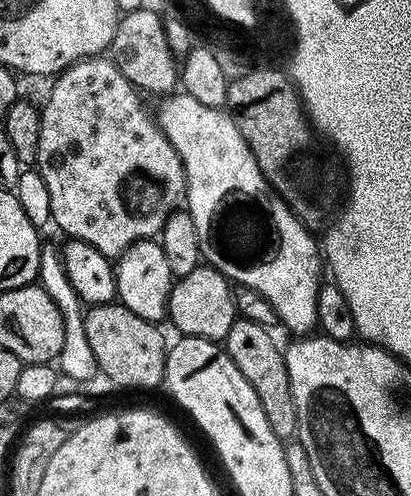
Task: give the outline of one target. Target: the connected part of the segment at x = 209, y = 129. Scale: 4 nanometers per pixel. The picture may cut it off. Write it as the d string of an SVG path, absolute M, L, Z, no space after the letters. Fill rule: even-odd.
M186 93L169 94L161 103L164 104L161 105L160 111L158 110L158 122L166 133L170 145L174 145L174 149L178 153L178 157L184 166L186 209L194 221L195 227L198 228L198 245L200 246L200 254L203 262L207 264L207 266L213 267L214 270L222 272L233 284L249 287L258 293L262 293L262 297L266 297L266 301L270 301L270 305L274 305L274 313L276 314L277 320L279 320L281 324L285 323L285 325L293 331L291 333L293 336L304 337L309 333L315 332L319 321L318 295L322 286L322 279L320 279L320 267L322 271L322 251L318 246L318 239L315 239L315 237L307 231L309 228L306 226L305 220L293 210L288 200L285 199L283 195L278 194L275 188L272 187L272 184L269 183L258 165L256 154L252 152L252 148L249 146L247 139L242 137L242 133L238 129L235 118L233 118L224 107L202 105L202 101L198 101Z

